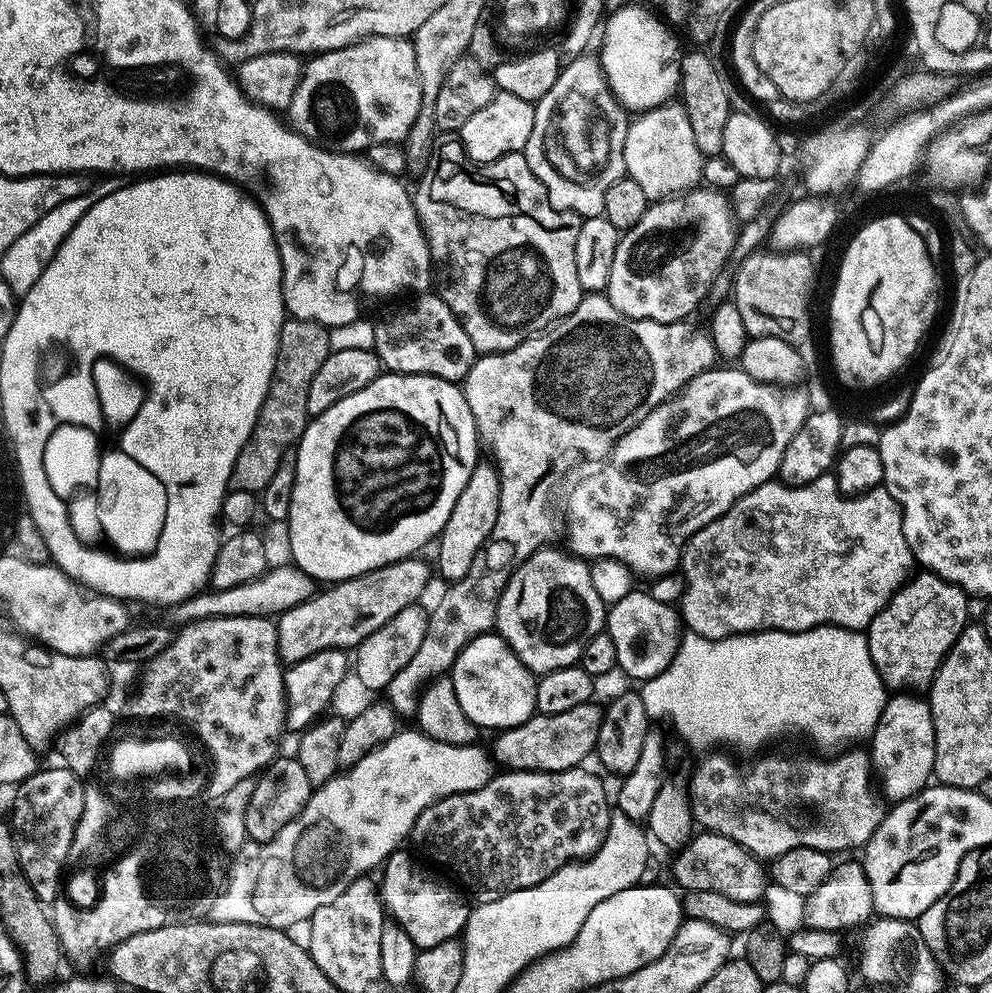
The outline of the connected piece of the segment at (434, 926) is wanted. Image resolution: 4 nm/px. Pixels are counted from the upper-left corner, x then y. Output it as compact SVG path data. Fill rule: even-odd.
M404 851L393 852L382 865L384 881L382 879L379 881L378 891L387 913L391 919L400 923L402 930L406 930L406 934L410 934L417 949L433 948L447 940L457 939L464 931L470 911L465 893L443 875L435 876L431 872L433 871L431 867L428 869L415 864L411 854Z

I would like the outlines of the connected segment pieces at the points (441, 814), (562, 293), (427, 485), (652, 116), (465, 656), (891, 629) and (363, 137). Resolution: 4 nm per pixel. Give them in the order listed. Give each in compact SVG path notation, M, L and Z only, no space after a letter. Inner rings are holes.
M581 766L571 768L570 770L562 770L561 772L501 771L501 776L500 773L493 775L492 780L486 782L486 786L482 786L478 790L470 790L462 794L447 796L438 802L434 802L426 810L422 810L422 814L418 814L418 818L412 827L411 843L416 843L417 846L433 860L433 862L431 861L433 865L441 864L441 866L445 868L443 871L447 873L449 877L456 876L452 877L455 883L463 886L466 889L467 895L471 897L473 901L482 904L494 902L506 894L514 894L514 890L526 890L530 886L538 886L538 882L550 878L550 874L554 874L562 866L566 866L578 860L587 860L588 857L593 856L602 846L602 842L606 838L613 809L611 807L608 808L608 792L604 789L603 782L600 781L594 773L587 772L586 769L587 767Z
M459 147L452 149L439 149L439 158L428 161L428 168L419 177L420 185L414 188L414 203L416 205L416 217L420 220L420 229L424 231L424 237L430 250L432 267L434 269L434 288L438 295L450 306L450 310L458 318L462 330L466 330L466 338L474 346L477 354L487 354L489 352L505 352L514 346L518 346L522 341L528 340L552 327L557 320L563 316L569 316L578 306L582 299L582 289L578 282L578 266L574 266L574 246L578 242L578 230L582 217L574 214L571 210L556 208L550 202L546 194L546 186L538 178L534 178L534 170L526 162L523 152L511 152L494 162L476 164L470 157L465 156Z
M381 374L374 382L370 382L370 386L358 390L358 394L350 394L350 398L342 398L342 402L334 402L330 410L309 419L307 428L295 445L294 498L290 498L290 514L287 518L291 563L310 574L317 582L335 582L372 572L376 568L393 564L395 560L415 557L419 548L426 547L431 540L433 543L439 537L440 531L446 526L446 518L450 518L450 510L454 510L454 502L458 502L458 494L466 490L466 482L470 482L470 474L478 462L476 444L478 445L478 433L474 414L470 414L470 406L466 406L463 387L450 380L433 376Z
M683 103L661 104L658 108L639 113L629 123L624 147L624 171L631 180L638 182L638 186L642 186L649 202L691 192L701 183L705 159L694 143L690 118Z
M485 634L470 641L462 654L458 654L450 675L454 694L458 694L466 718L470 718L477 729L513 728L529 720L536 712L537 677L499 634Z
M927 570L917 571L903 588L893 594L890 602L869 622L866 629L870 658L882 678L885 689L896 694L920 694L931 688L946 654L952 649L954 642L958 642L962 630L970 623L968 603L968 593Z
M369 36L345 48L313 55L309 60L312 61L303 65L300 85L296 87L292 101L288 103L286 120L311 144L328 148L332 152L360 154L371 144L400 144L408 139L408 131L418 118L424 97L411 39L398 36Z

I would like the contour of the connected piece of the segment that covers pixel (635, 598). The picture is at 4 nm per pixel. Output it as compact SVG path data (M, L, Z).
M651 591L628 592L621 600L611 601L606 612L606 631L614 638L616 668L635 682L662 674L672 665L682 639L682 617L673 605L658 602Z

